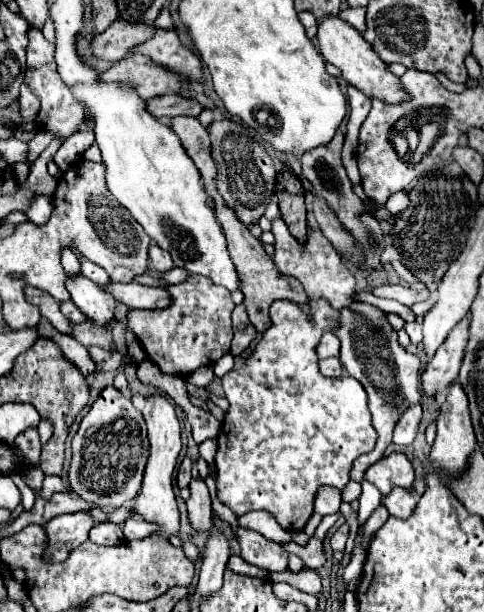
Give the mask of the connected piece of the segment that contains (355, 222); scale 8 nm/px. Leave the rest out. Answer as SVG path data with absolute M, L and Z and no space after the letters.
M336 131L334 139L326 145L320 145L320 147L314 147L310 151L306 151L302 157L300 157L300 163L302 163L302 175L312 183L314 191L334 209L336 217L344 223L344 227L348 227L348 231L352 231L352 235L356 235L356 241L360 243L360 247L364 247L364 255L366 255L366 267L364 269L382 269L382 261L380 261L380 255L382 255L382 229L378 225L378 221L368 215L362 199L358 195L354 195L352 191L352 183L346 175L346 169L340 161L340 149L344 145L344 133L342 131Z

